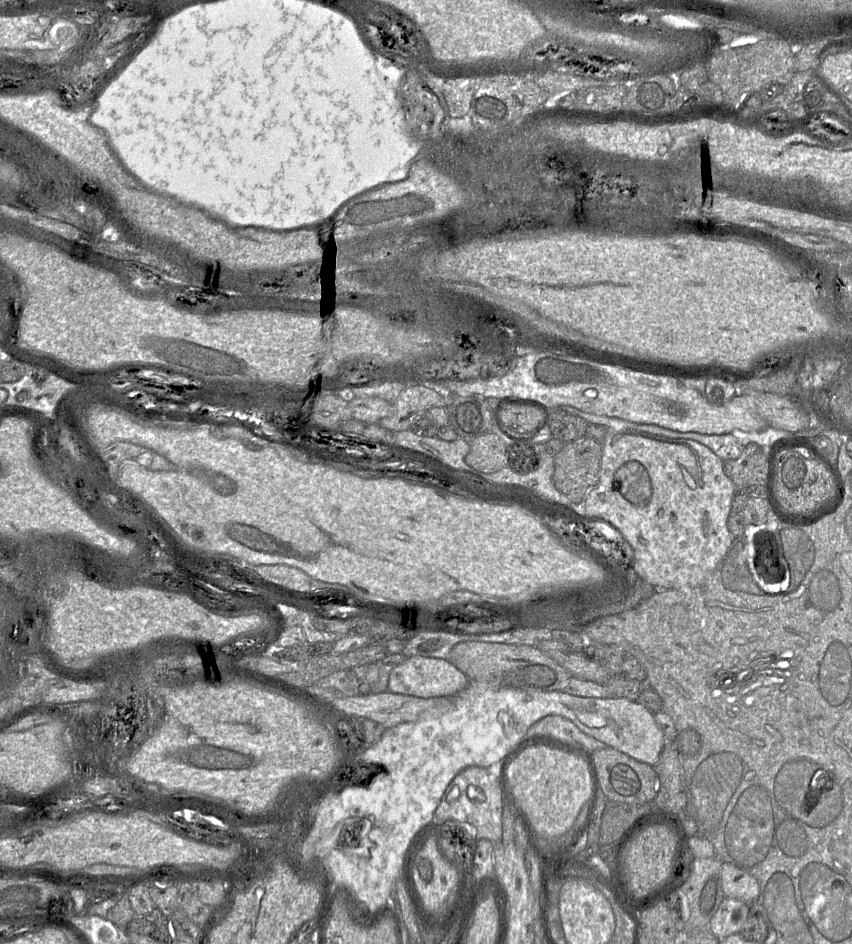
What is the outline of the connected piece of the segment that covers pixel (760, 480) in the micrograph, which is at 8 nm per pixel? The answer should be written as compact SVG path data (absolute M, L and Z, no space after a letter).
M749 443L739 458L724 461L724 472L737 489L749 489L755 485L764 485L771 466L771 449Z

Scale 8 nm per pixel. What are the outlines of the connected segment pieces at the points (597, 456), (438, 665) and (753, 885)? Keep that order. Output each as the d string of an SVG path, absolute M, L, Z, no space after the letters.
M584 436L565 443L562 450L554 456L553 482L555 487L573 503L582 503L588 491L599 480L601 458L602 444L594 438Z
M412 656L391 671L388 691L421 698L455 696L469 681L466 674L446 659Z
M722 862L720 880L726 898L734 898L745 903L753 903L758 899L759 883L747 871L735 864Z

